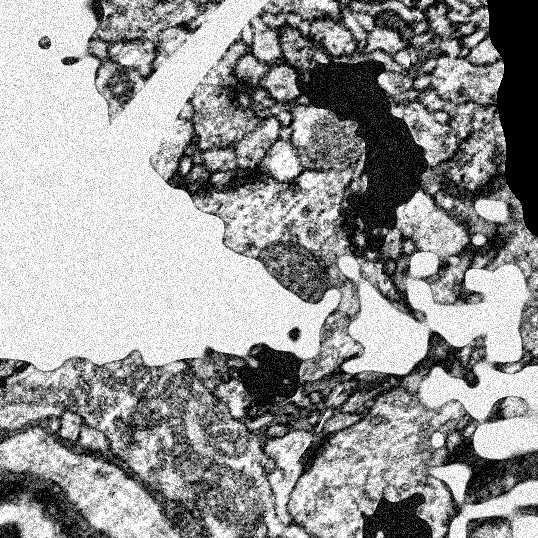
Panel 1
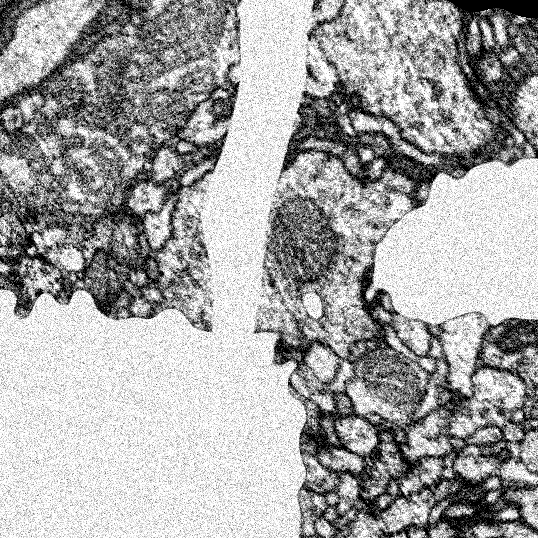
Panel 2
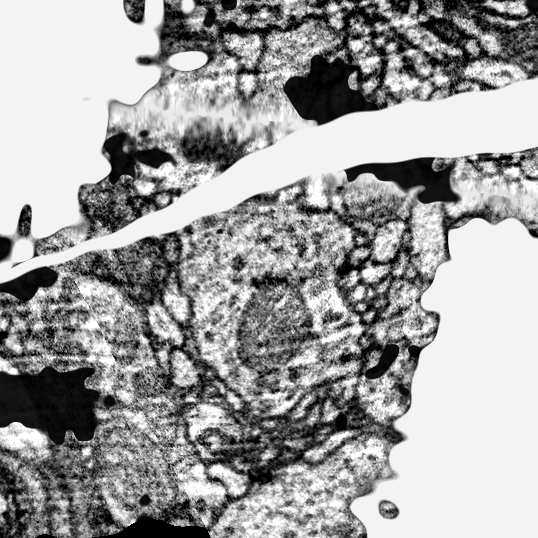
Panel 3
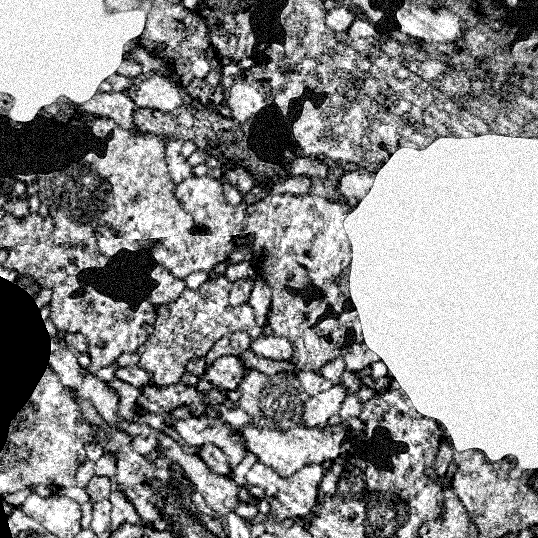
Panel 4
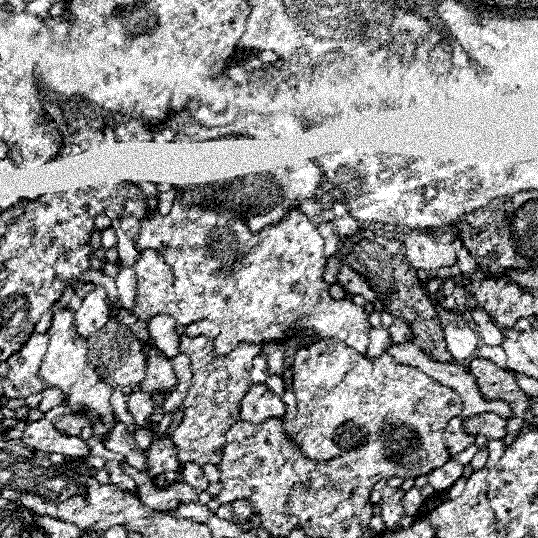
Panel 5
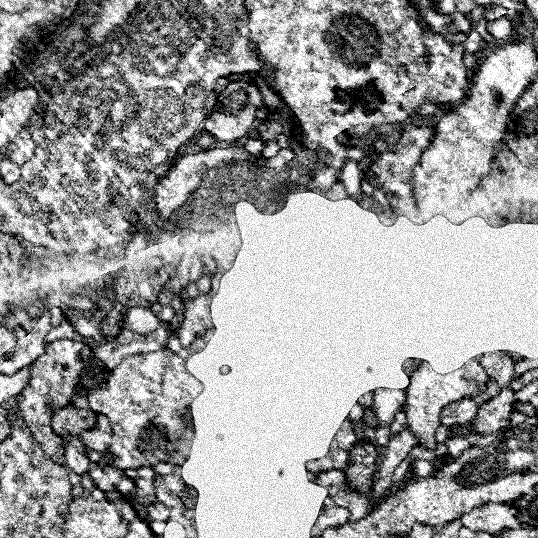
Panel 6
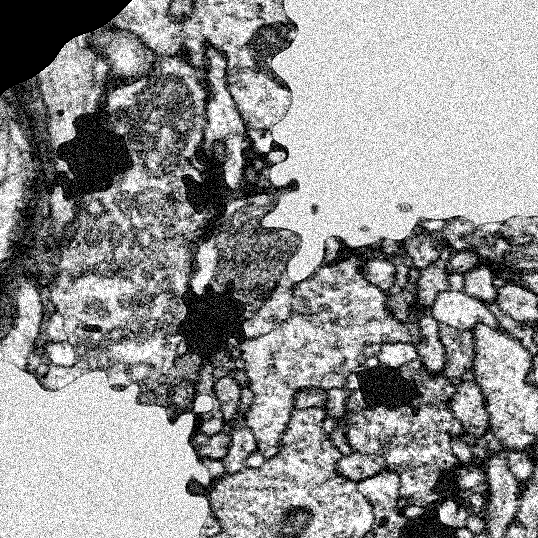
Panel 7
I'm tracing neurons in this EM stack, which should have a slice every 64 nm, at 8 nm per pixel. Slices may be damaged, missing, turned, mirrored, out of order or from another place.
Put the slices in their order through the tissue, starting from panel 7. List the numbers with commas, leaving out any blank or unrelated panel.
7, 6, 5, 4, 3, 2, 1

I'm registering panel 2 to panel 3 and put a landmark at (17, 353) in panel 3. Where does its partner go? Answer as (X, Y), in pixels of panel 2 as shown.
(33, 100)

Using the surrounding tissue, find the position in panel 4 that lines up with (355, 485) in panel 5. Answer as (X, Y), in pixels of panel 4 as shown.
(18, 232)

